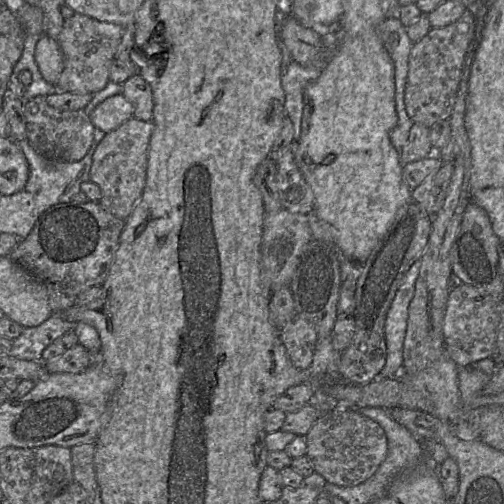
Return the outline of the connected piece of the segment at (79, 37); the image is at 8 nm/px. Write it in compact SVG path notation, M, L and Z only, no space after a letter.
M75 13L66 19L58 43L63 53L64 68L56 84L57 93L91 93L102 90L109 82L109 69L121 42L123 28Z

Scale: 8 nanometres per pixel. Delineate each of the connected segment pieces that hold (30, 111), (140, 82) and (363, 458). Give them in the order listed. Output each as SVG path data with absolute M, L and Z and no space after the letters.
M37 96L23 104L27 139L40 155L52 160L78 162L89 151L95 127L84 110L59 110L47 104L46 98Z
M138 73L132 75L123 83L122 94L134 105L135 118L142 121L152 121L153 92L150 85Z
M333 408L332 410L327 410L327 412L321 414L318 417L310 431L305 435L305 440L307 445L306 457L308 457L312 463L315 469L315 473L321 475L326 482L342 487L353 487L369 479L376 472L380 464L384 461L387 454L387 437L384 430L376 421L369 417L363 416L357 408Z

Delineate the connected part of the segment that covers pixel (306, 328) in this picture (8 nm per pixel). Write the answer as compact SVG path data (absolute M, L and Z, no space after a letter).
M296 315L279 331L279 334L293 365L298 369L309 369L318 340L313 325L306 319Z

